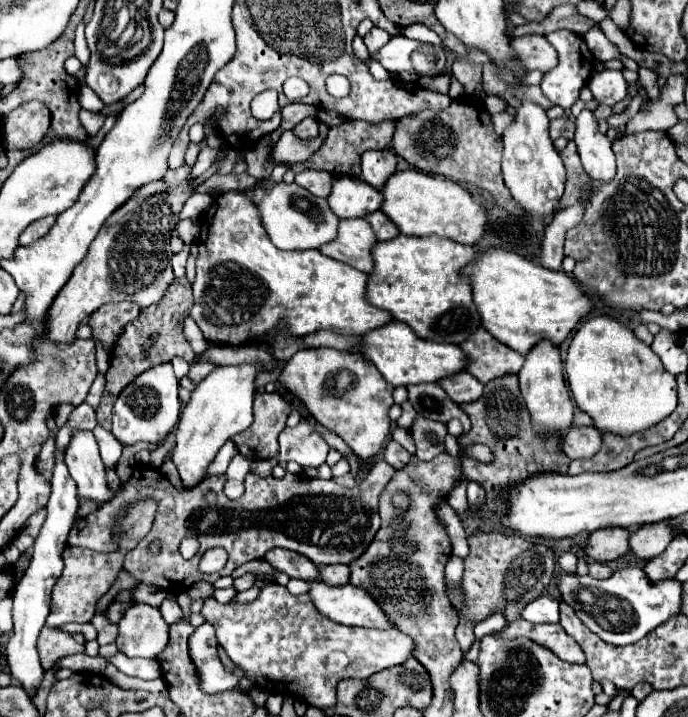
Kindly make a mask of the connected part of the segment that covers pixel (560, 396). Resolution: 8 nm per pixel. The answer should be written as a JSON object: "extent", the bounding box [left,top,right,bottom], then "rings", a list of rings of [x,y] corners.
{"extent":[519,339,575,433],"rings":[[[541,339],[525,355],[525,365],[519,371],[519,383],[521,383],[521,395],[531,413],[535,431],[539,431],[539,433],[547,433],[547,431],[555,431],[555,429],[565,431],[573,423],[575,405],[571,403],[567,383],[563,377],[563,363],[559,357],[559,347],[555,347],[551,341]]]}

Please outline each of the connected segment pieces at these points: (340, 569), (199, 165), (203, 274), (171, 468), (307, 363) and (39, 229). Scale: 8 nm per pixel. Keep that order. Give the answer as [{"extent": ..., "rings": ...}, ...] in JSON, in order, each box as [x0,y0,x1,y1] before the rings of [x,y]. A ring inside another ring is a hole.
[{"extent":[321,565,349,585],"rings":[[[323,565],[321,579],[329,585],[343,585],[349,583],[349,567],[347,565]]]},{"extent":[191,144,228,179],"rings":[[[226,144],[221,145],[217,149],[213,149],[208,146],[203,148],[198,155],[195,165],[192,167],[191,178],[197,179],[200,177],[201,174],[203,174],[213,164],[217,154],[227,148],[228,146]]]},{"extent":[191,191,391,345],"rings":[[[239,191],[221,193],[207,209],[201,217],[201,237],[197,245],[199,255],[191,317],[199,325],[203,337],[213,345],[253,345],[265,335],[273,337],[277,329],[287,329],[295,337],[305,337],[321,329],[341,335],[363,335],[391,321],[387,311],[365,301],[367,273],[351,269],[319,251],[279,251],[261,227],[259,211]]]},{"extent":[160,459,184,491],"rings":[[[170,459],[165,460],[160,468],[162,475],[165,475],[177,490],[184,491],[182,483],[178,477],[178,471],[175,469],[176,467]]]},{"extent":[279,347,393,461],"rings":[[[327,347],[303,349],[291,357],[279,375],[279,381],[307,405],[323,427],[335,431],[359,459],[367,461],[375,457],[387,443],[391,431],[389,409],[393,405],[393,387],[379,375],[371,361]],[[341,371],[345,371],[345,379],[341,379]]]},{"extent":[19,217,55,245],"rings":[[[43,217],[43,219],[31,223],[31,225],[21,233],[19,245],[29,245],[29,243],[33,243],[35,239],[43,237],[43,235],[53,227],[53,223],[55,223],[55,217]]]}]

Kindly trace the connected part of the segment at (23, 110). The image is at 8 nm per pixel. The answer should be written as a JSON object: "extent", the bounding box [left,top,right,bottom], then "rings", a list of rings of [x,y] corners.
{"extent":[3,101,51,149],"rings":[[[29,101],[3,117],[7,149],[31,149],[43,141],[51,127],[51,113],[39,101]]]}

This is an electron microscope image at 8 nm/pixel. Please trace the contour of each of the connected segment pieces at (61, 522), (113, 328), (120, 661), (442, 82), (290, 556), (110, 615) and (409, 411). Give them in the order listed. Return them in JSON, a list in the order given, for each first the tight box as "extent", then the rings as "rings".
[{"extent":[5,403,97,697],"rings":[[[81,403],[79,407],[75,407],[73,413],[69,415],[67,425],[63,425],[55,440],[55,453],[54,453],[54,470],[53,479],[51,479],[51,497],[47,503],[47,519],[41,527],[39,537],[35,539],[33,545],[33,559],[29,569],[25,571],[25,575],[21,577],[21,581],[15,585],[15,595],[13,595],[13,635],[7,643],[5,655],[7,655],[7,663],[11,669],[13,679],[17,679],[17,683],[21,683],[21,687],[27,691],[27,695],[35,697],[37,689],[43,683],[43,675],[45,669],[39,661],[39,653],[37,653],[37,637],[41,627],[45,625],[45,617],[49,615],[49,605],[51,605],[51,589],[57,581],[57,577],[63,571],[63,559],[61,553],[67,547],[67,533],[75,523],[75,511],[77,511],[77,491],[75,491],[75,481],[71,479],[67,466],[64,463],[65,447],[69,444],[73,431],[75,429],[93,430],[97,425],[95,421],[95,411],[87,405]]]},{"extent":[89,301,141,347],"rings":[[[131,301],[109,303],[109,305],[99,307],[89,317],[89,327],[93,331],[91,339],[95,343],[101,343],[103,347],[113,345],[123,333],[123,327],[139,317],[139,311],[141,307]]]},{"extent":[109,653,161,679],"rings":[[[117,653],[115,657],[109,659],[109,663],[113,663],[119,671],[133,675],[133,677],[143,677],[143,679],[161,677],[161,669],[155,659],[131,659],[123,653]]]},{"extent":[419,75,449,93],"rings":[[[439,75],[439,77],[423,77],[419,79],[419,85],[421,87],[427,87],[427,89],[433,89],[433,91],[439,91],[439,93],[449,93],[449,75]]]},{"extent":[265,549,319,581],"rings":[[[271,549],[271,551],[267,551],[265,559],[271,563],[271,567],[287,573],[293,579],[305,579],[305,581],[319,579],[319,569],[315,567],[315,563],[311,563],[311,559],[307,559],[305,555],[299,555],[295,551]]]},{"extent":[105,603,131,623],"rings":[[[111,603],[109,607],[107,607],[107,611],[105,611],[105,617],[109,619],[109,623],[119,623],[119,619],[121,619],[121,615],[123,615],[123,611],[129,607],[131,603]]]},{"extent":[397,401,417,429],"rings":[[[405,401],[401,407],[403,407],[403,415],[397,419],[397,425],[399,425],[399,427],[405,427],[405,429],[409,429],[409,427],[411,427],[411,423],[415,421],[415,415],[417,415],[417,411],[413,409],[413,405],[411,405],[409,401]]]}]

